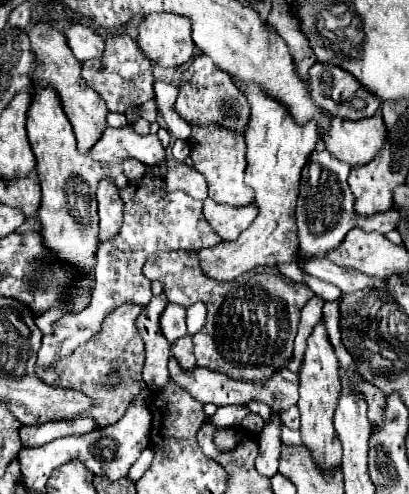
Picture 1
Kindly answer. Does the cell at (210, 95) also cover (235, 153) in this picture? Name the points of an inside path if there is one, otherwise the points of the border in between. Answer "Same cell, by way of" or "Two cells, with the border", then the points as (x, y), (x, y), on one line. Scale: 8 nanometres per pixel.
Two cells, with the border (189, 123), (196, 123), (202, 126), (213, 124), (217, 127), (227, 128), (227, 131), (236, 131), (239, 133), (243, 133)

